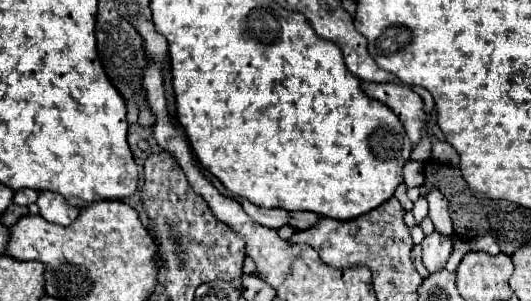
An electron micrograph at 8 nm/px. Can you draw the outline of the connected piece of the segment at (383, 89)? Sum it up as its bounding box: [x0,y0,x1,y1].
[361,82,427,146]

